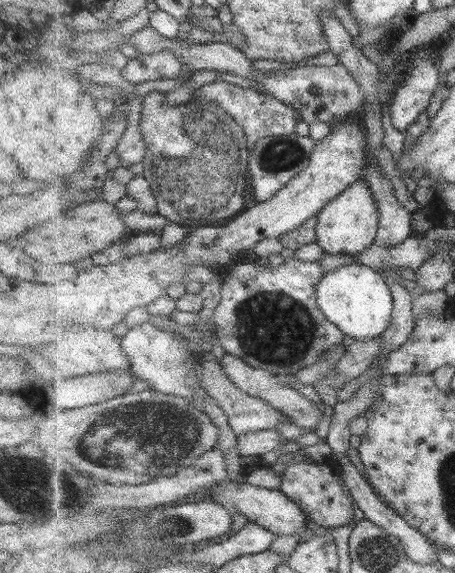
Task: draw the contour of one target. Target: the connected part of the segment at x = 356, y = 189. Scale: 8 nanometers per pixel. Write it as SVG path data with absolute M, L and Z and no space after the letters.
M358 180L319 213L317 241L327 254L354 255L375 242L380 229L379 203L366 180Z

